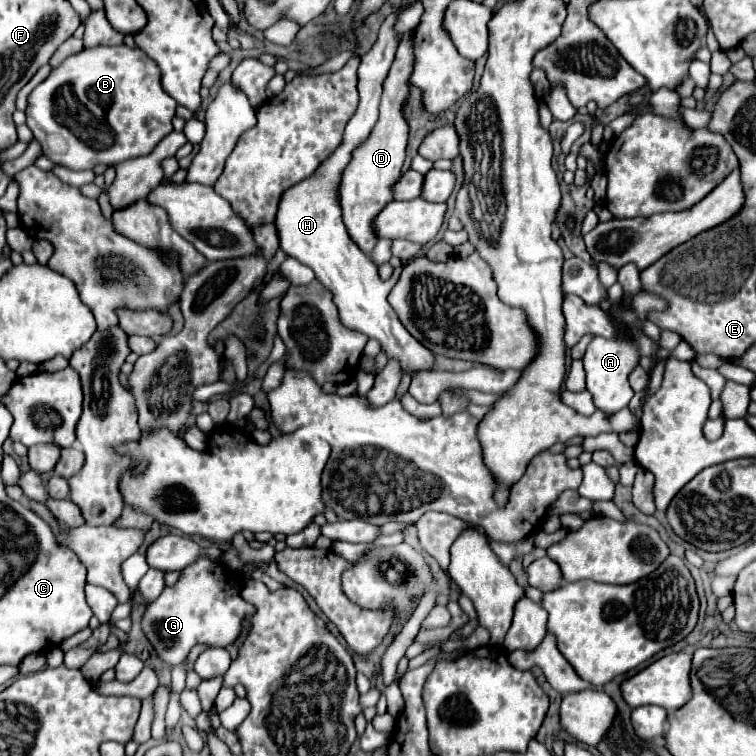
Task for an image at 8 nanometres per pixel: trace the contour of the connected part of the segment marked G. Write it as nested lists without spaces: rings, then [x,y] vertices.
[[[200,558],[200,562],[182,570],[182,578],[174,586],[166,586],[164,592],[146,608],[142,618],[142,630],[156,654],[164,662],[176,666],[188,656],[190,648],[200,642],[214,648],[232,644],[240,634],[242,620],[254,610],[254,606],[244,602],[238,594],[240,584],[242,582],[232,580],[232,574],[224,566],[214,564],[208,558]]]

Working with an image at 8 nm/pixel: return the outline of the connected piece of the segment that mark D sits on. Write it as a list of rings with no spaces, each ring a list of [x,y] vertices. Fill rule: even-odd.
[[[404,34],[396,60],[388,72],[388,78],[384,80],[384,92],[380,102],[380,118],[368,136],[368,142],[356,150],[356,158],[348,164],[348,170],[342,176],[340,184],[340,204],[342,204],[342,218],[346,224],[346,230],[354,244],[370,256],[374,250],[378,236],[374,230],[374,218],[382,212],[382,208],[394,200],[392,186],[402,176],[402,164],[406,156],[406,140],[408,140],[408,124],[402,114],[402,106],[408,98],[408,74],[412,72],[412,34]]]

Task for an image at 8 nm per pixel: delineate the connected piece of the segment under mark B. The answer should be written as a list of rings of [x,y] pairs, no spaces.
[[[96,46],[66,58],[50,76],[38,84],[28,96],[28,128],[40,142],[42,152],[54,162],[70,170],[90,170],[96,164],[116,164],[136,156],[148,154],[166,134],[170,134],[172,118],[176,114],[176,100],[168,96],[160,84],[160,68],[140,48]]]

